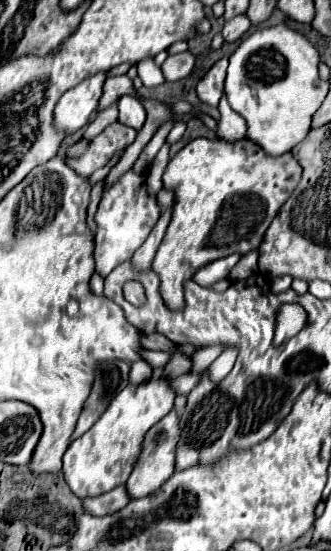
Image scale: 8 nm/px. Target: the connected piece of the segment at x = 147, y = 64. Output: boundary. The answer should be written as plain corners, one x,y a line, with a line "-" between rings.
145,59
143,63
137,65
137,69
139,69
139,77
141,77
143,85
147,85
147,87
155,87
165,81
161,75
161,69
153,63
153,59
149,59
149,61

